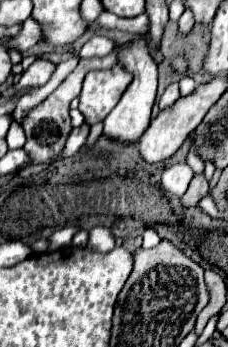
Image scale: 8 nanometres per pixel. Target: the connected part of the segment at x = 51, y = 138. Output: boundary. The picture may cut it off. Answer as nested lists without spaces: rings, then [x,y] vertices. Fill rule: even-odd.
[[[111,52],[111,54],[103,56],[103,58],[83,58],[83,60],[79,60],[77,68],[61,82],[61,86],[59,86],[47,100],[43,100],[35,110],[29,112],[29,118],[25,118],[25,122],[23,122],[23,130],[25,130],[25,136],[27,136],[25,152],[29,154],[29,158],[33,160],[33,164],[37,164],[37,162],[49,162],[51,158],[59,156],[59,152],[63,150],[65,138],[67,138],[69,132],[71,132],[69,104],[71,104],[73,98],[79,96],[85,74],[87,74],[89,70],[109,68],[109,66],[113,66],[115,62],[117,62],[117,52]]]

